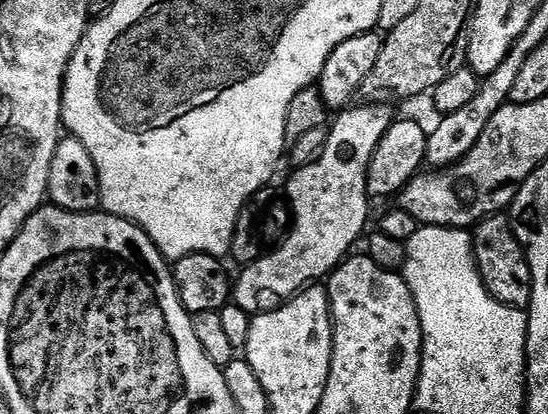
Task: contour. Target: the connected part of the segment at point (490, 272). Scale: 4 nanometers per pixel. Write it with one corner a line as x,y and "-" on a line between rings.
497,213
481,219
471,232
471,237
472,256
476,259
476,269
484,288
507,307
527,308
532,300
532,274
528,268
528,258
524,256
524,248
512,232
509,216

